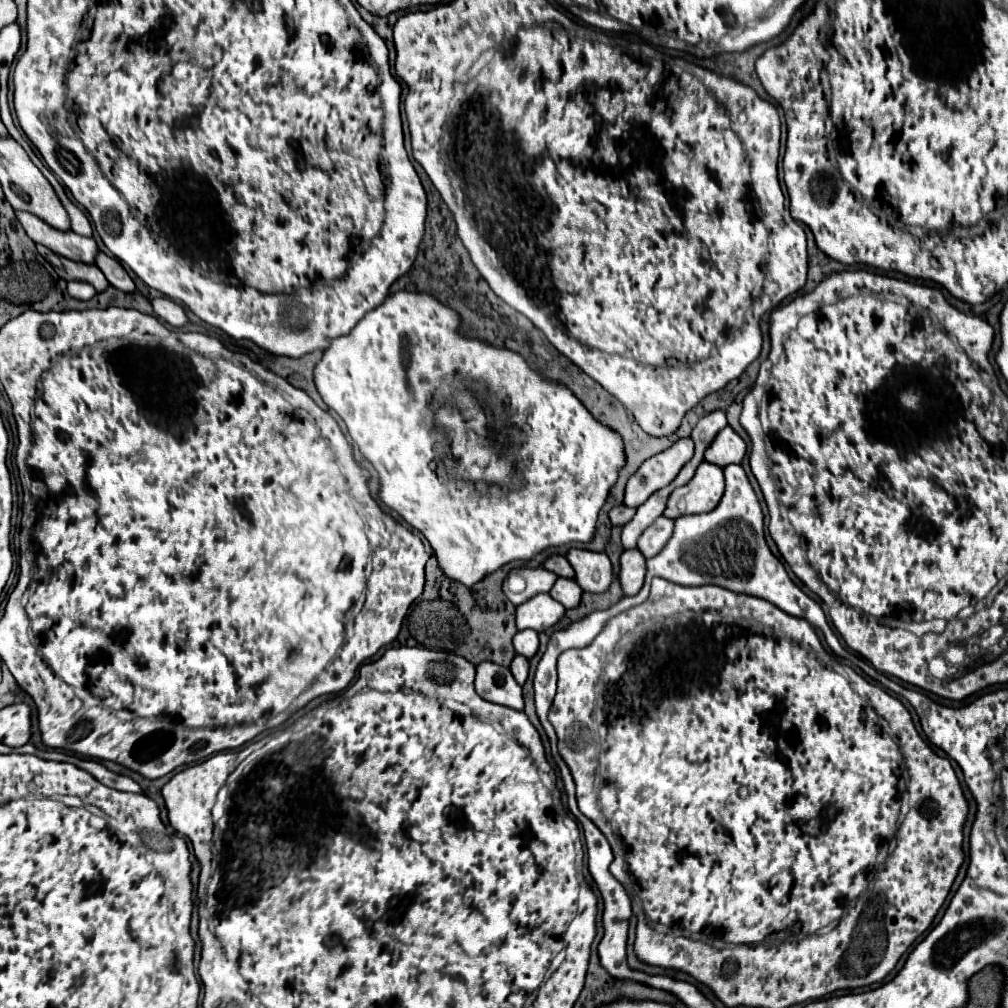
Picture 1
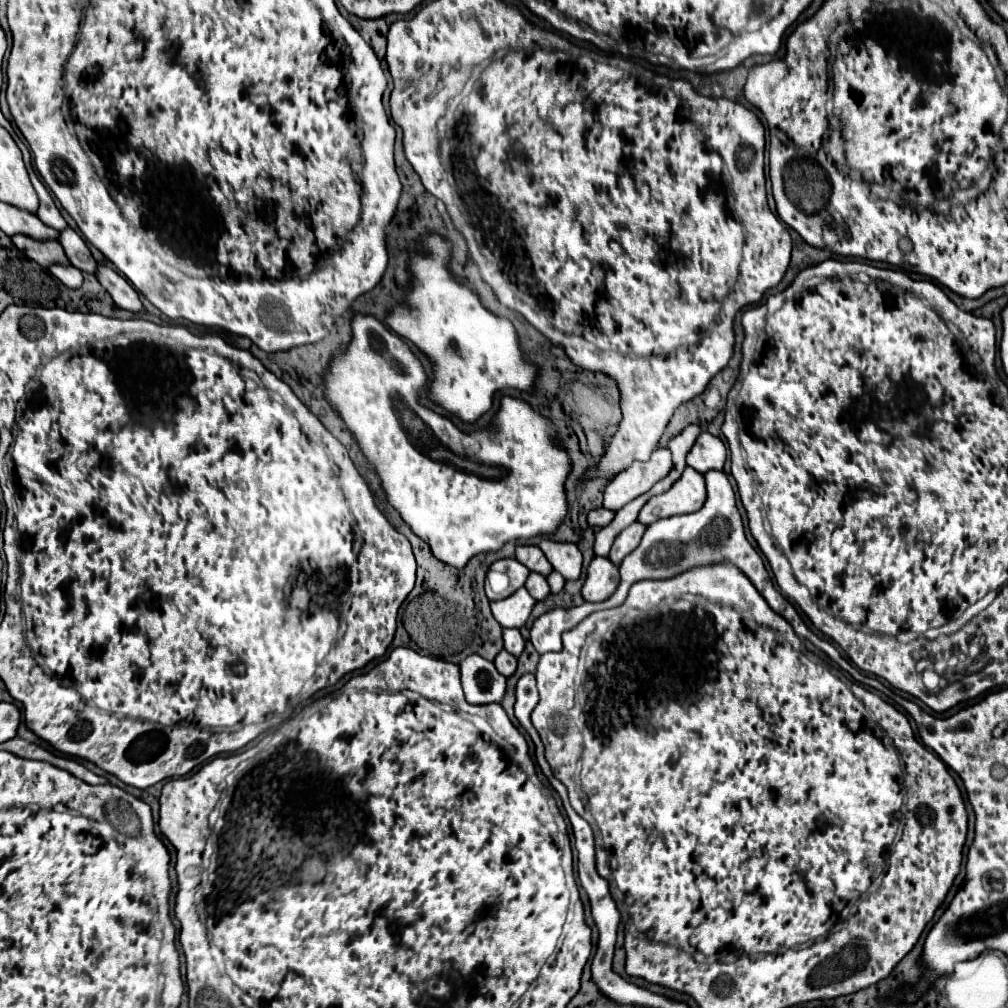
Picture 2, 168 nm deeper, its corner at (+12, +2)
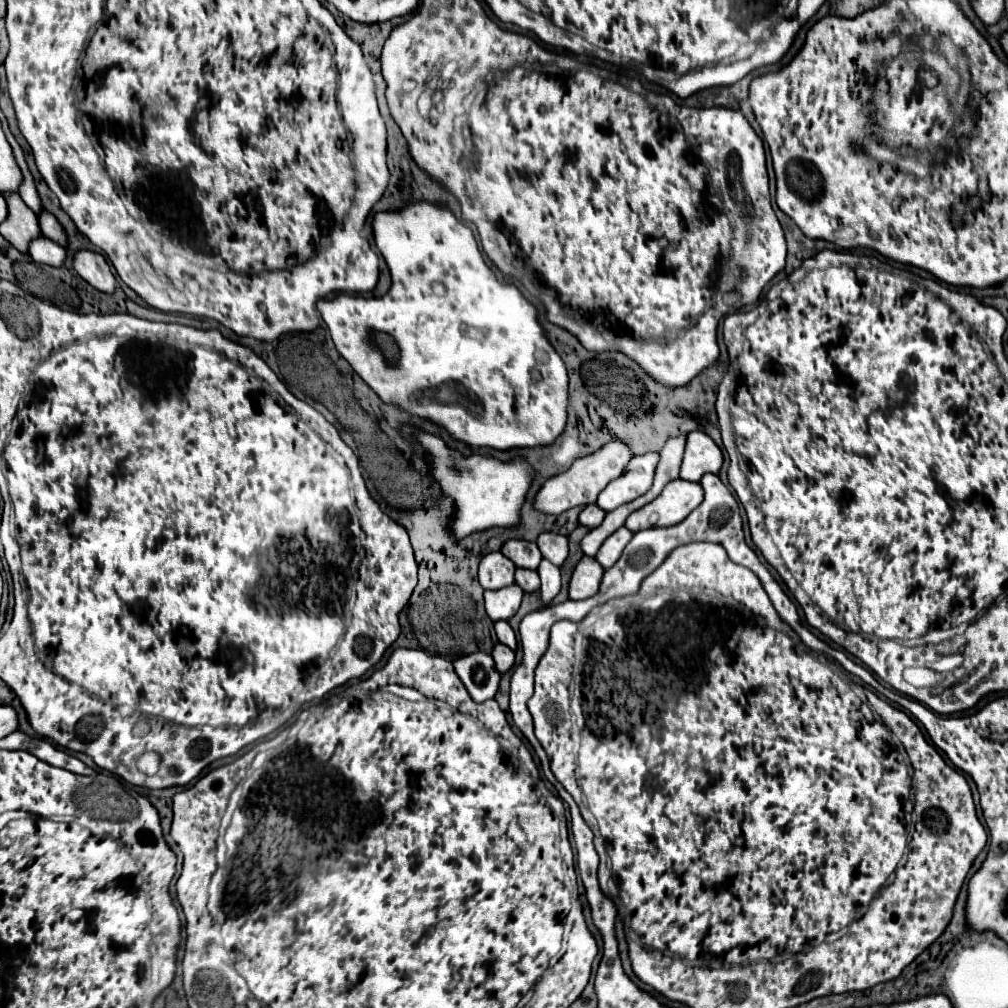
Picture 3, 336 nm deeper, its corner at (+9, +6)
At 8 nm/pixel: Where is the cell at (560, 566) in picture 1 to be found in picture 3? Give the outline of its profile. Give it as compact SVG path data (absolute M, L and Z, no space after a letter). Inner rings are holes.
M511 539L501 547L501 553L505 557L509 557L511 561L515 561L517 567L525 567L525 569L537 569L543 555L539 551L539 547L531 541L523 541L523 539Z

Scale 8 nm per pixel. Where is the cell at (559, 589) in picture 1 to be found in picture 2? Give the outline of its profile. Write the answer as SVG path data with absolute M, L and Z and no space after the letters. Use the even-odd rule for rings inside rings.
M530 573L524 587L528 589L528 593L536 599L536 601L542 601L546 595L550 595L550 589L548 589L548 583L546 583L546 577L542 575L536 575L536 573Z

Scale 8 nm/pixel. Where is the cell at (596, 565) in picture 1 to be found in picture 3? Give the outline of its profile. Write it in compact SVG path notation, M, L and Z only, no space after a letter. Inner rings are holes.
M541 533L537 539L537 545L545 559L549 559L553 565L561 567L567 561L569 555L569 541L565 535L557 533Z

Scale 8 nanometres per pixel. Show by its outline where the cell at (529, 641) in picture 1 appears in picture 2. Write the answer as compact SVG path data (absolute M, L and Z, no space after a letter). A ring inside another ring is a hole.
M502 629L502 639L504 639L504 649L512 655L520 655L524 651L524 639L518 629Z

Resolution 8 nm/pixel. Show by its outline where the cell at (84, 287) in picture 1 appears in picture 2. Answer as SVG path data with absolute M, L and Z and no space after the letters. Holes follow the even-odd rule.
M54 263L54 265L50 265L48 269L50 269L50 273L52 273L56 279L60 279L60 281L62 281L66 287L70 287L70 289L80 287L80 283L82 283L82 273L80 273L76 267L72 267L72 265Z

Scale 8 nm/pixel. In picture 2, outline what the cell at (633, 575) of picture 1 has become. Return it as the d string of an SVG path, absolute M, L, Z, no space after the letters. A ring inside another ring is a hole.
M594 557L588 565L584 585L580 589L582 599L586 601L604 601L612 591L616 589L616 583L620 581L618 567L612 567L606 557Z

